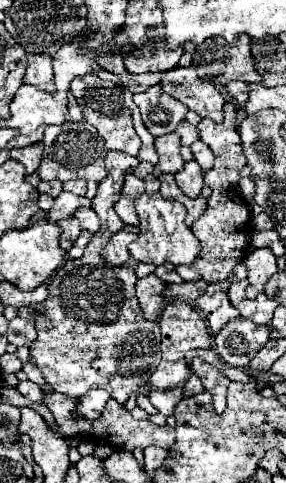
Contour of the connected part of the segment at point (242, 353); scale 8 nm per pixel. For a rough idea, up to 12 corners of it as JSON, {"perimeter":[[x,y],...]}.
{"perimeter":[[232,319],[216,335],[224,363],[246,367],[270,339],[268,325]]}

